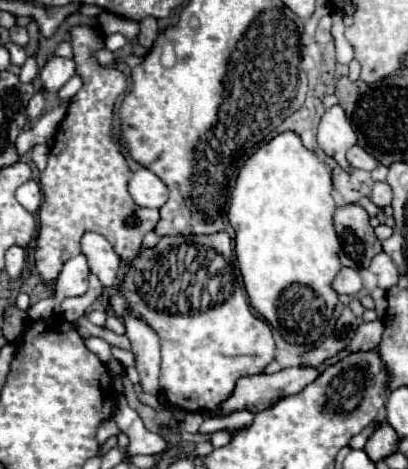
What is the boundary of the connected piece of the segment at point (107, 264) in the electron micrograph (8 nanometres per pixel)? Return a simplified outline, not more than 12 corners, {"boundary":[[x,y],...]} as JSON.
{"boundary":[[96,232],[80,246],[90,270],[104,286],[116,286],[120,256]]}

